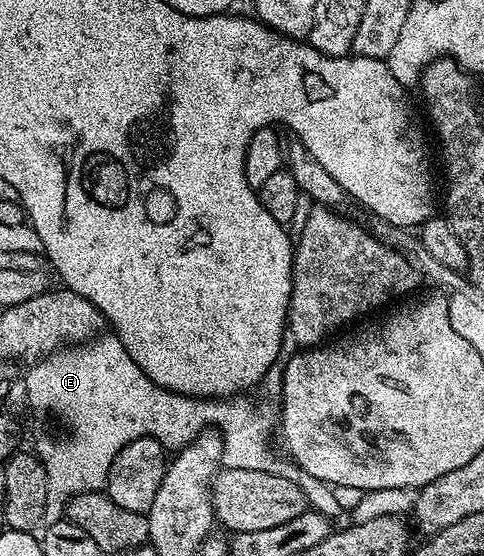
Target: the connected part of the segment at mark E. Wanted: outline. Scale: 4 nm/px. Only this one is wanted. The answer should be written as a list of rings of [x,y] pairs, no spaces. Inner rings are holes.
[[[114,334],[97,335],[95,338],[87,342],[76,342],[71,346],[65,346],[57,351],[52,352],[48,356],[45,356],[33,363],[32,368],[28,373],[23,373],[22,384],[24,380],[24,388],[28,391],[28,400],[37,408],[40,412],[53,412],[58,419],[64,420],[66,427],[72,431],[72,437],[69,440],[44,440],[40,444],[38,449],[38,455],[40,461],[44,464],[46,470],[46,478],[48,479],[48,489],[46,490],[46,510],[44,511],[44,524],[50,525],[54,522],[58,522],[65,515],[66,505],[73,496],[82,494],[83,492],[98,492],[101,491],[108,483],[108,475],[110,474],[110,466],[114,462],[114,458],[123,448],[130,446],[130,442],[134,442],[138,438],[154,438],[159,442],[165,450],[179,450],[185,448],[190,442],[194,442],[194,438],[201,436],[203,432],[209,430],[217,430],[221,435],[224,442],[224,458],[222,461],[225,468],[237,468],[238,470],[266,470],[272,472],[276,476],[287,476],[290,472],[290,464],[287,459],[278,457],[272,453],[272,440],[274,444],[274,437],[277,435],[280,427],[280,415],[282,414],[282,398],[284,397],[284,365],[285,361],[280,358],[273,359],[270,370],[266,370],[266,374],[260,377],[259,384],[255,388],[234,396],[227,398],[197,398],[194,396],[183,396],[177,392],[171,392],[166,390],[162,386],[158,386],[149,378],[146,373],[139,368],[134,362],[134,358],[130,358],[130,354],[126,354],[126,350],[122,346],[122,342]]]

